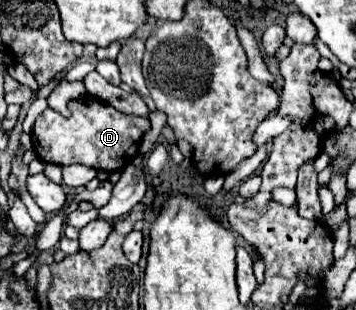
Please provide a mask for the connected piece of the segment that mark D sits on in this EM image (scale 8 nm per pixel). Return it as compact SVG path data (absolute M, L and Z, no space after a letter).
M89 95L69 101L69 111L71 115L63 117L53 109L45 109L33 125L33 147L37 157L41 157L45 163L79 163L103 171L121 171L135 159L139 151L139 141L151 127L149 119L125 115L113 109L109 103Z

